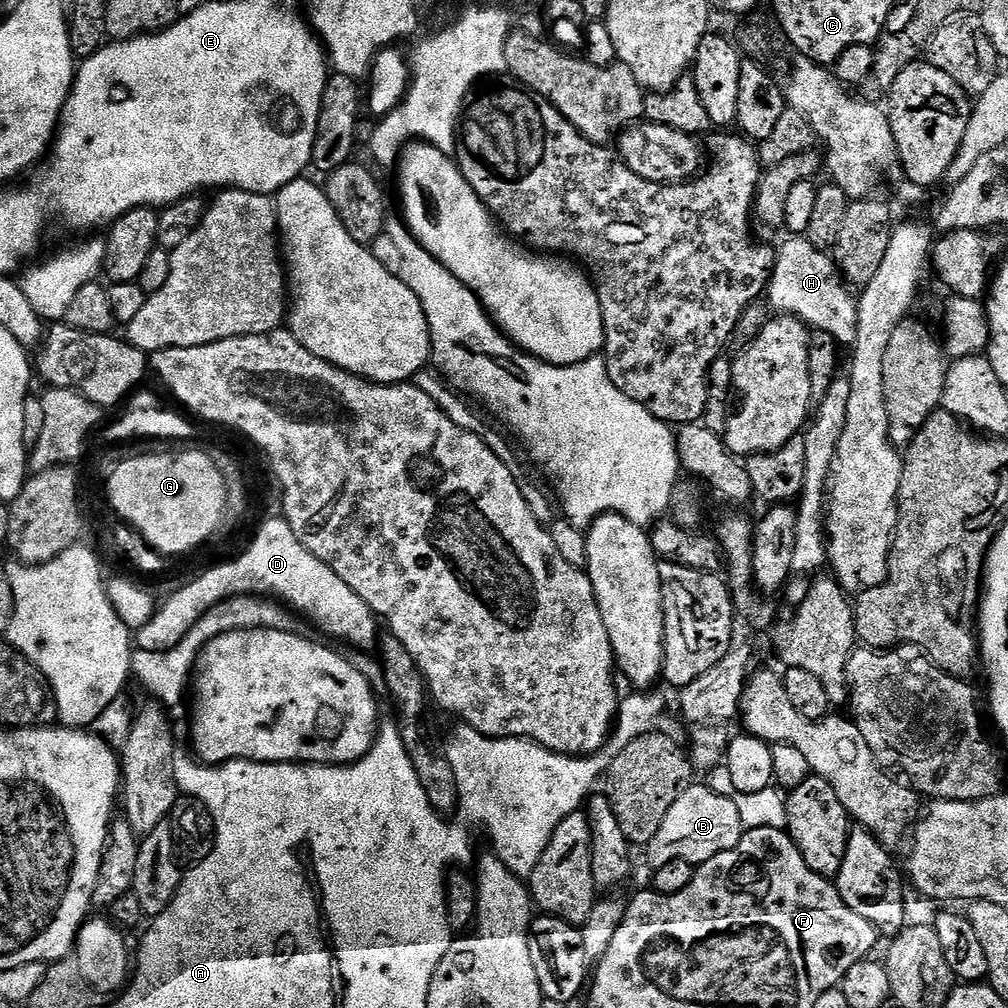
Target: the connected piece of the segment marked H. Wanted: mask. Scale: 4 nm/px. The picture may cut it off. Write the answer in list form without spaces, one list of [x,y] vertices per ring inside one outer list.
[[[796,234],[778,248],[776,262],[772,268],[772,277],[768,280],[766,289],[766,300],[773,309],[777,308],[777,313],[785,316],[795,316],[801,324],[809,329],[824,332],[825,337],[839,342],[844,346],[851,345],[856,339],[856,327],[858,326],[858,310],[856,309],[858,300],[855,295],[851,296],[849,285],[841,276],[841,271],[837,261],[823,248],[815,248],[811,242],[803,235]]]

